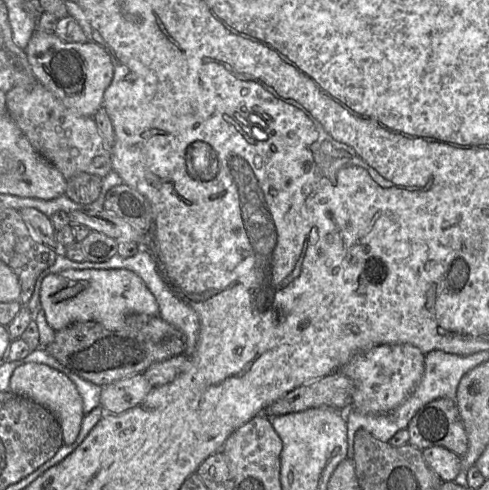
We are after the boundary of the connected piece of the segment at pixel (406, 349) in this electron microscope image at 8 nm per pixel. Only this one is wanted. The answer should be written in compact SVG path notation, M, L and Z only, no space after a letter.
M382 344L353 356L340 372L353 383L351 407L361 414L387 413L415 389L424 373L425 353L411 344Z

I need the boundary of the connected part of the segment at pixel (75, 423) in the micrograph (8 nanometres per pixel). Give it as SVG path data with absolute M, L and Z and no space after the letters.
M28 363L17 367L10 378L9 390L15 395L26 397L51 411L62 429L63 444L75 441L84 418L82 398L75 384L63 373L41 363Z

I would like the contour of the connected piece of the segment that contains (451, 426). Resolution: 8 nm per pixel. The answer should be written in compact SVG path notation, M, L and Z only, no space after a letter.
M435 399L422 408L410 420L408 444L424 450L442 446L463 457L468 450L465 432L456 400Z

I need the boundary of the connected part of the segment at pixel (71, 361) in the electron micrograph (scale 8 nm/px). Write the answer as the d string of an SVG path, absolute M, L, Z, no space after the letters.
M130 314L126 317L123 326L117 331L110 331L94 321L73 323L57 331L53 342L45 350L74 374L103 387L113 382L142 374L152 364L184 353L185 337L179 329L159 316Z

